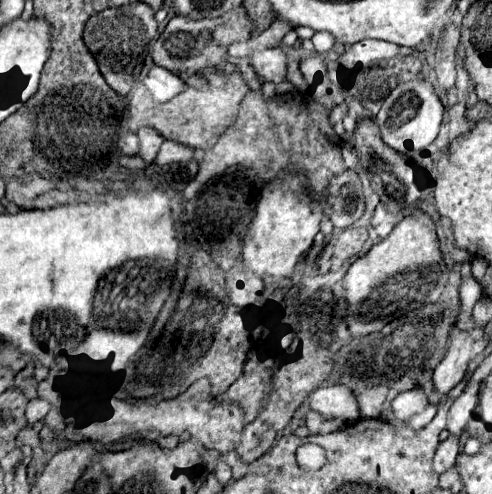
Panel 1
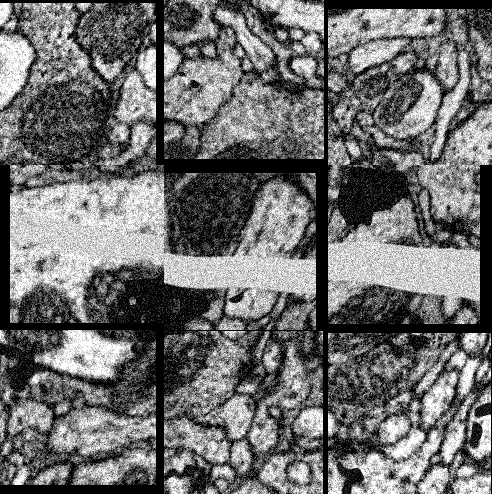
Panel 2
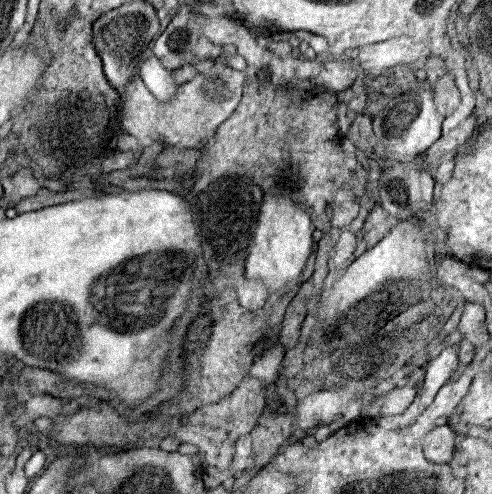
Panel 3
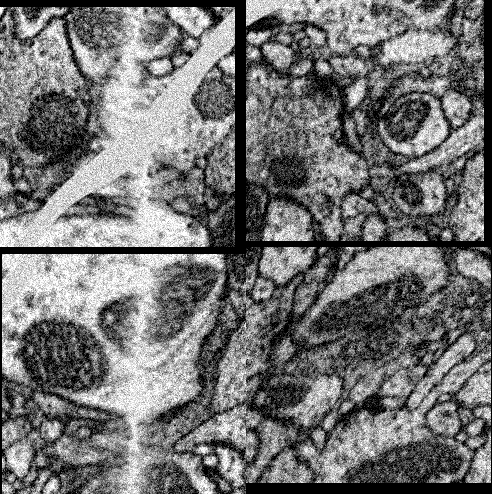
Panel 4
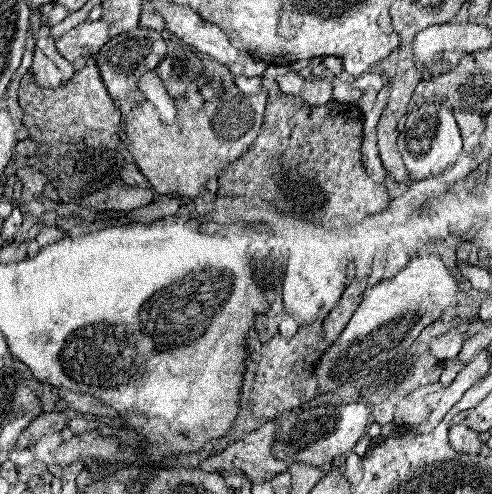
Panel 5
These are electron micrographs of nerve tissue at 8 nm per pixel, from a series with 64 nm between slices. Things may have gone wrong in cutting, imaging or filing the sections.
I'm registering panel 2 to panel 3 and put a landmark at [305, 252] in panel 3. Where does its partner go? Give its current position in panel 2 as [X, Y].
[293, 250]

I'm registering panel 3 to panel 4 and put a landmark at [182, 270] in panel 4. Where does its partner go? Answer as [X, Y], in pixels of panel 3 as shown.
[163, 251]

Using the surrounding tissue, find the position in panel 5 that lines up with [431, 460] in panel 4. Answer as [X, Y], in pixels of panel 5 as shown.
[455, 475]

